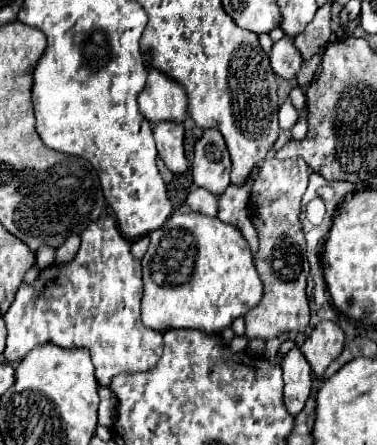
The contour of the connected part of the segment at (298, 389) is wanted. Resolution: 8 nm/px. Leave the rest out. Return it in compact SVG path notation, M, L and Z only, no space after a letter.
M293 347L285 355L281 369L283 369L283 381L285 381L285 389L283 389L285 407L291 415L297 415L311 393L313 371L309 367L309 361L297 347Z

